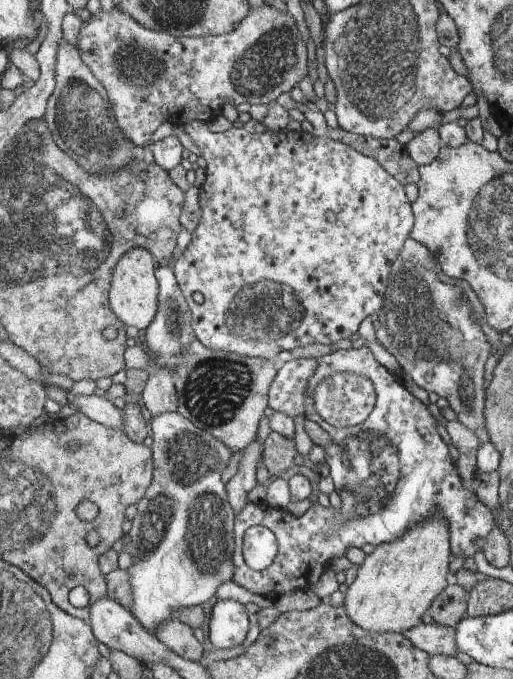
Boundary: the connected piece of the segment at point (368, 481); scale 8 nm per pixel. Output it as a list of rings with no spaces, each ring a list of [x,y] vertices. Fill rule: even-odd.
[[[366,347],[359,349],[340,350],[334,354],[328,354],[319,359],[319,366],[311,376],[310,385],[306,396],[306,419],[319,424],[331,438],[331,443],[324,448],[325,460],[330,468],[335,491],[339,494],[343,505],[341,508],[322,507],[312,505],[302,516],[295,517],[287,510],[270,507],[266,503],[259,505],[246,503],[246,506],[236,515],[234,552],[235,570],[232,580],[242,588],[255,595],[268,598],[272,603],[277,599],[288,598],[296,590],[308,590],[316,584],[321,573],[326,571],[331,560],[344,556],[350,546],[362,548],[364,544],[377,547],[389,543],[404,536],[404,533],[421,521],[429,519],[434,513],[440,512],[446,516],[451,528],[452,556],[465,559],[474,557],[478,550],[483,550],[488,534],[494,528],[492,512],[478,498],[470,498],[470,488],[464,490],[462,480],[458,476],[458,470],[452,464],[452,458],[448,454],[448,446],[442,442],[438,430],[436,430],[436,418],[430,414],[430,410],[416,400],[390,372],[381,364]],[[334,373],[354,373],[369,378],[375,388],[376,400],[372,412],[364,422],[353,427],[334,428],[328,424],[315,409],[316,387],[325,379],[325,376]],[[254,525],[262,525],[269,528],[277,536],[277,555],[273,564],[263,571],[252,570],[243,559],[241,546],[243,536],[247,528]]]

